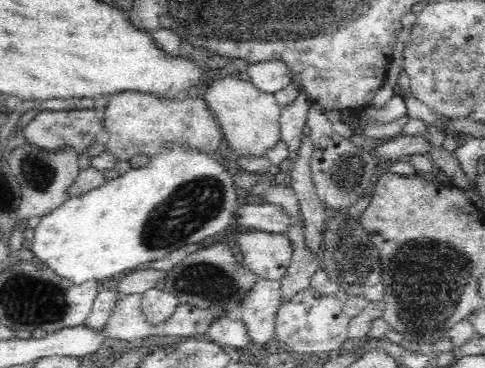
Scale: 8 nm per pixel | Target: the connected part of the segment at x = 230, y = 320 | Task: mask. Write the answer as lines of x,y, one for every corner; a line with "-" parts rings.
236,315
218,316
218,319
214,319
214,323
210,325
206,336
219,347
230,346
244,352
251,342
244,323

